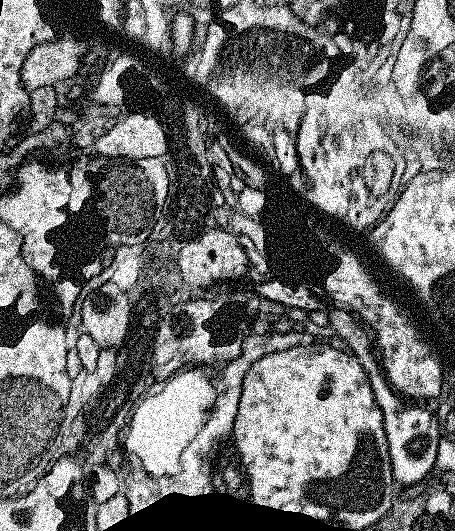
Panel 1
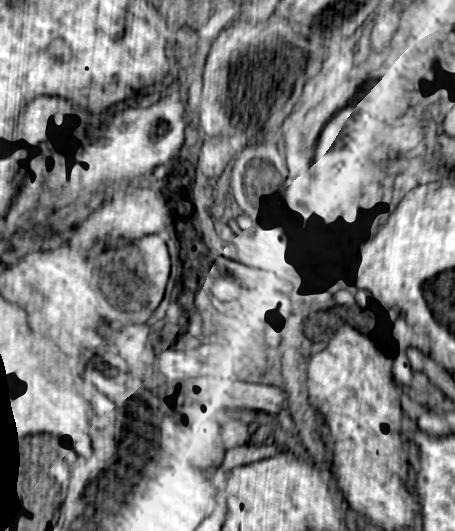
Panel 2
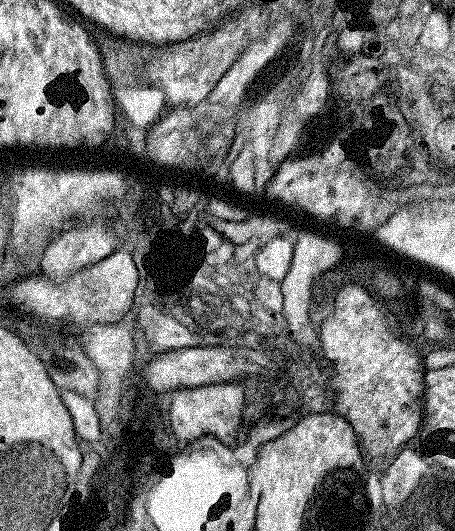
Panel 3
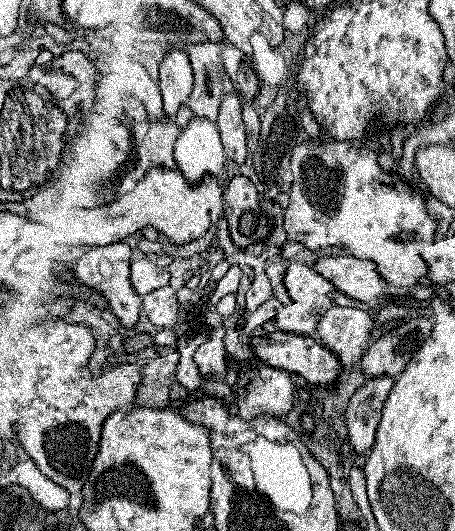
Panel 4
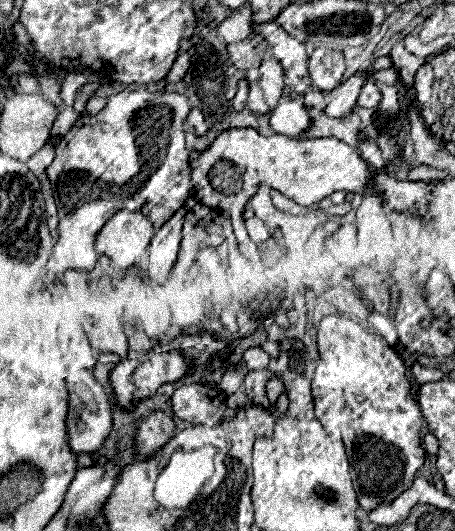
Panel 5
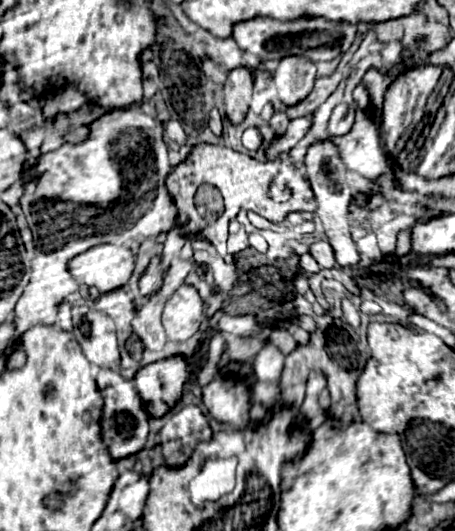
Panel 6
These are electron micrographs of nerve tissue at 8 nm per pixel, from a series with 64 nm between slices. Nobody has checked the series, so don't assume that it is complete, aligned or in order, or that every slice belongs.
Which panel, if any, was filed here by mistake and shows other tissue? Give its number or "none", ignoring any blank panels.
none

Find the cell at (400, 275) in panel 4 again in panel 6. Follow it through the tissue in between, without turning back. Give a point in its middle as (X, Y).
(107, 267)

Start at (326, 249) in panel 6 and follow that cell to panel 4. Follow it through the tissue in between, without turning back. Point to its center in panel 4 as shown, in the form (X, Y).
(148, 277)

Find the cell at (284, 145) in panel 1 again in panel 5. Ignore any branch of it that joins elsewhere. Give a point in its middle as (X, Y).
(325, 66)

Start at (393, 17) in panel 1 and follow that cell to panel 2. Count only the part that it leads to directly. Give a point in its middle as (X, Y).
(386, 24)

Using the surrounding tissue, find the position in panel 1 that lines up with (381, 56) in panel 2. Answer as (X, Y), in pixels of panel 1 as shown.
(376, 65)

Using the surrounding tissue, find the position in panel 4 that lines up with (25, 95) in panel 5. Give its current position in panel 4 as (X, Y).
(449, 148)

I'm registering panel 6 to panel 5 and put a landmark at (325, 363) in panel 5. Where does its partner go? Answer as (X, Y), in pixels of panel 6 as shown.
(373, 359)

